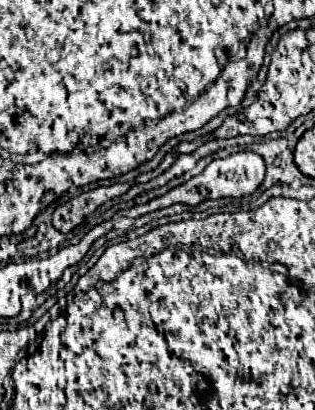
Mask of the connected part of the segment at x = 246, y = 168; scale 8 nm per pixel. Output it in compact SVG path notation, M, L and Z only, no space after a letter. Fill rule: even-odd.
M250 151L237 152L237 154L231 154L227 158L221 158L221 160L213 160L199 176L191 178L189 182L169 190L165 196L161 198L155 198L147 204L143 204L141 208L133 208L135 212L135 218L141 216L141 214L147 214L147 212L153 212L157 208L167 208L167 206L173 206L173 204L187 204L187 206L197 206L199 202L203 200L217 200L217 198L243 198L243 196L249 196L255 192L262 184L266 174L266 166L263 158L258 154Z

